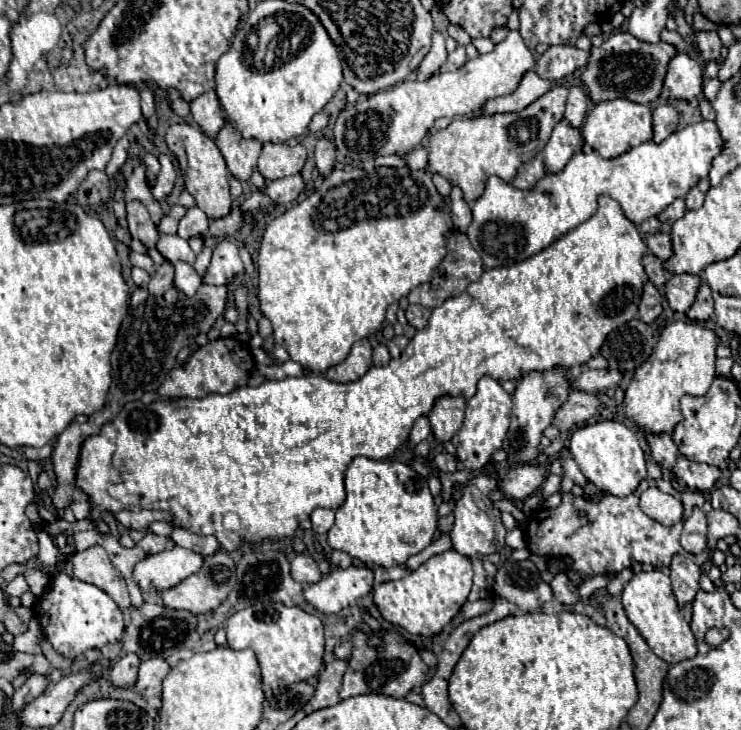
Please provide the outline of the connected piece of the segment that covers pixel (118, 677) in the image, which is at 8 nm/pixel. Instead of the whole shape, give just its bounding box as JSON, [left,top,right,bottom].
[110,655,140,687]

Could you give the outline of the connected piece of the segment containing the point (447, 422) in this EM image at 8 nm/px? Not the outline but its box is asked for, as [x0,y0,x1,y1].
[428,395,466,443]

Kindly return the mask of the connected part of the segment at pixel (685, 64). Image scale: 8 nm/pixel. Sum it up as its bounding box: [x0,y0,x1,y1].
[662,53,702,101]

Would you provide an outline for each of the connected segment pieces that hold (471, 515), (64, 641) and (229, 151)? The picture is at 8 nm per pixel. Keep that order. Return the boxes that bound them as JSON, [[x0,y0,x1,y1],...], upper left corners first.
[[450,475,506,557],[36,571,124,659],[216,117,262,181]]

